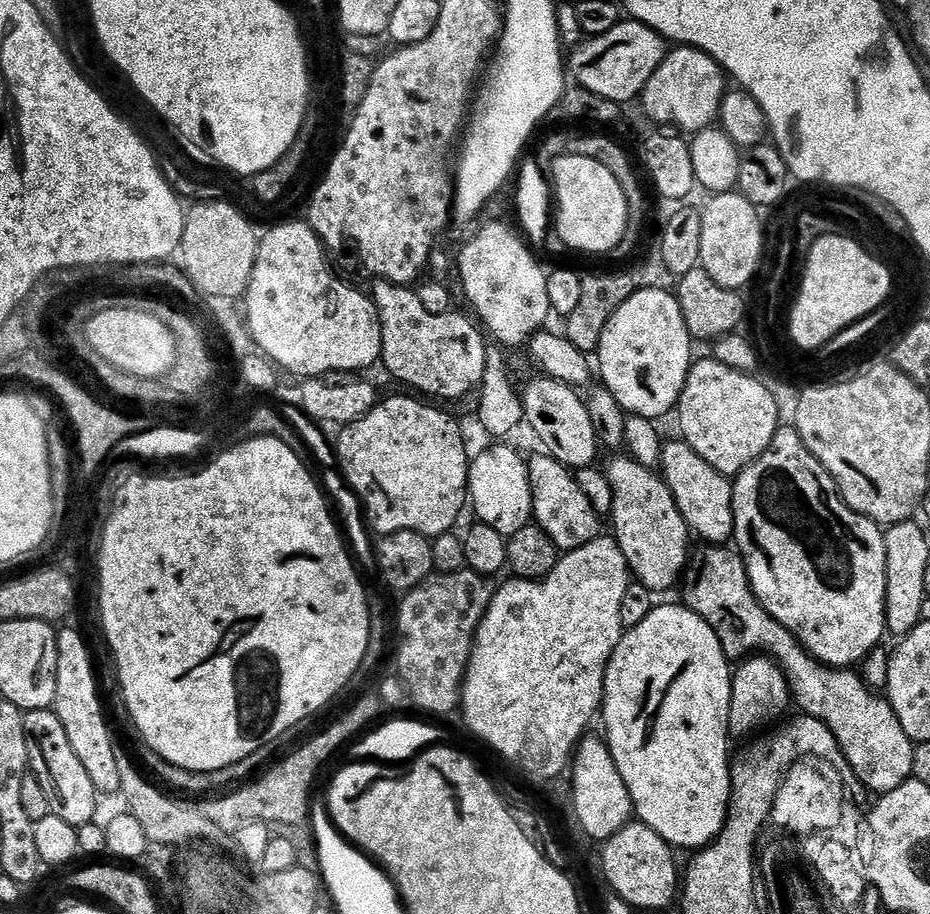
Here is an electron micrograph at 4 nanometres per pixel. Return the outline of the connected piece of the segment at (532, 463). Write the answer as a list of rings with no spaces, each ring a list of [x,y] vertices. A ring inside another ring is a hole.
[[[547,454],[531,457],[528,460],[528,473],[532,487],[532,515],[534,522],[546,532],[564,552],[586,546],[586,542],[601,535],[602,517],[594,510],[590,498],[578,486],[575,475],[556,459]]]

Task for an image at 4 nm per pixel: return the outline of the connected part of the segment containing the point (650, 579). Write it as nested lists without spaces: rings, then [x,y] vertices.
[[[627,454],[613,456],[616,457],[606,465],[612,491],[610,521],[616,527],[614,539],[620,543],[629,573],[654,594],[660,594],[676,583],[677,587],[690,563],[688,523],[682,518],[672,491],[653,469],[642,466]]]

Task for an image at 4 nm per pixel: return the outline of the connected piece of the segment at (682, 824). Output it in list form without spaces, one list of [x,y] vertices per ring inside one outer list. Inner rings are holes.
[[[683,603],[664,604],[653,607],[646,619],[638,622],[638,626],[627,629],[621,635],[618,646],[612,652],[608,669],[604,675],[604,703],[602,705],[602,720],[604,716],[604,732],[610,754],[614,758],[614,766],[618,766],[618,774],[622,774],[622,782],[626,782],[626,790],[630,790],[634,816],[639,823],[650,826],[673,849],[692,848],[699,850],[707,848],[715,840],[716,835],[728,820],[728,803],[732,797],[732,766],[728,743],[728,723],[730,722],[730,694],[732,693],[732,673],[727,654],[722,650],[722,642],[718,642],[718,634],[694,614]]]

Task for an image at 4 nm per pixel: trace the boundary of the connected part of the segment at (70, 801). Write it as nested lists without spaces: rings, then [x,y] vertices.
[[[43,708],[24,712],[24,733],[30,775],[38,778],[38,786],[42,786],[46,794],[51,815],[62,818],[62,822],[70,822],[76,829],[93,823],[97,819],[96,787],[90,782],[90,774],[86,774],[82,762],[78,762],[78,754],[74,754],[74,746],[70,746],[70,738],[66,738],[66,726],[62,726],[55,710]]]

